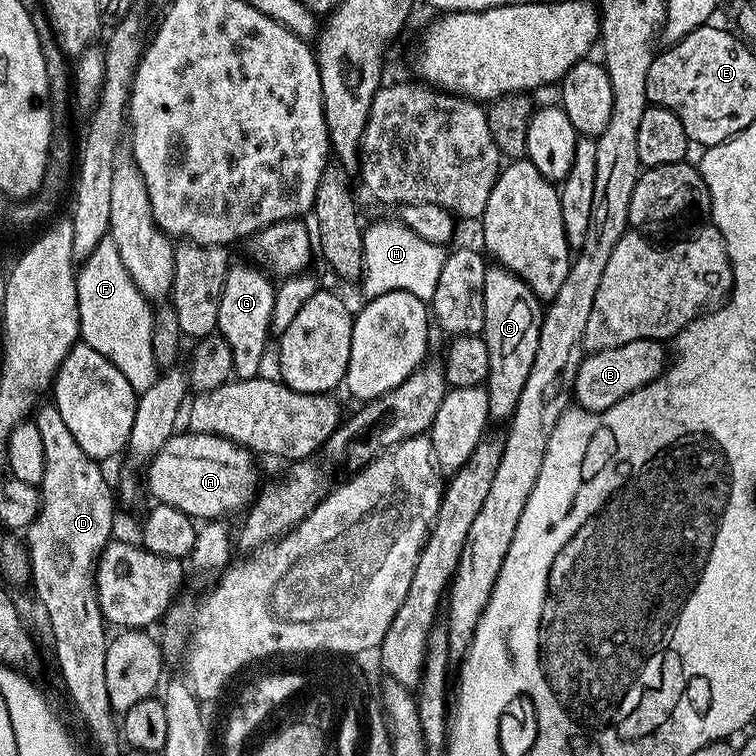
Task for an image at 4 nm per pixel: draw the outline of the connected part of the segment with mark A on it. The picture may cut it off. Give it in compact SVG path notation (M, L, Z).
M181 431L171 436L146 465L153 501L174 506L200 522L220 520L227 512L243 513L261 487L257 457L249 449L209 432Z

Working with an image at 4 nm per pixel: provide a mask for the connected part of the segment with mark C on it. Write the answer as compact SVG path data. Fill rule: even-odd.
M489 266L486 270L484 305L486 318L482 335L490 354L490 370L486 381L488 418L492 422L507 422L511 420L518 406L518 398L522 394L522 386L526 386L526 378L530 378L534 354L538 354L538 334L544 321L544 308L534 290L530 290L530 286L522 282L522 278L499 266Z

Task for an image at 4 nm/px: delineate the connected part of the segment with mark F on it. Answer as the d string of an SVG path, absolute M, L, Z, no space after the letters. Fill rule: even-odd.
M106 235L94 248L94 254L79 265L76 273L78 314L80 315L80 340L89 344L102 358L106 358L130 382L137 394L150 390L158 377L153 355L151 328L153 305L134 286L134 278L126 274L118 246Z

